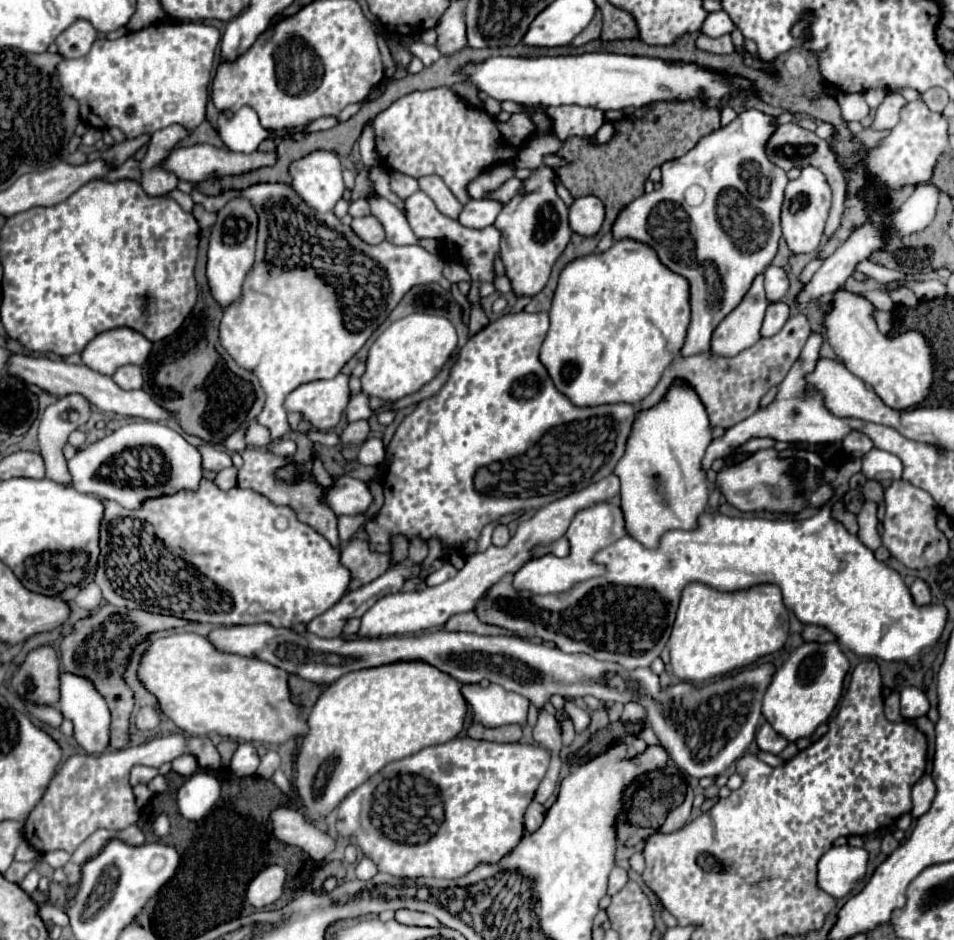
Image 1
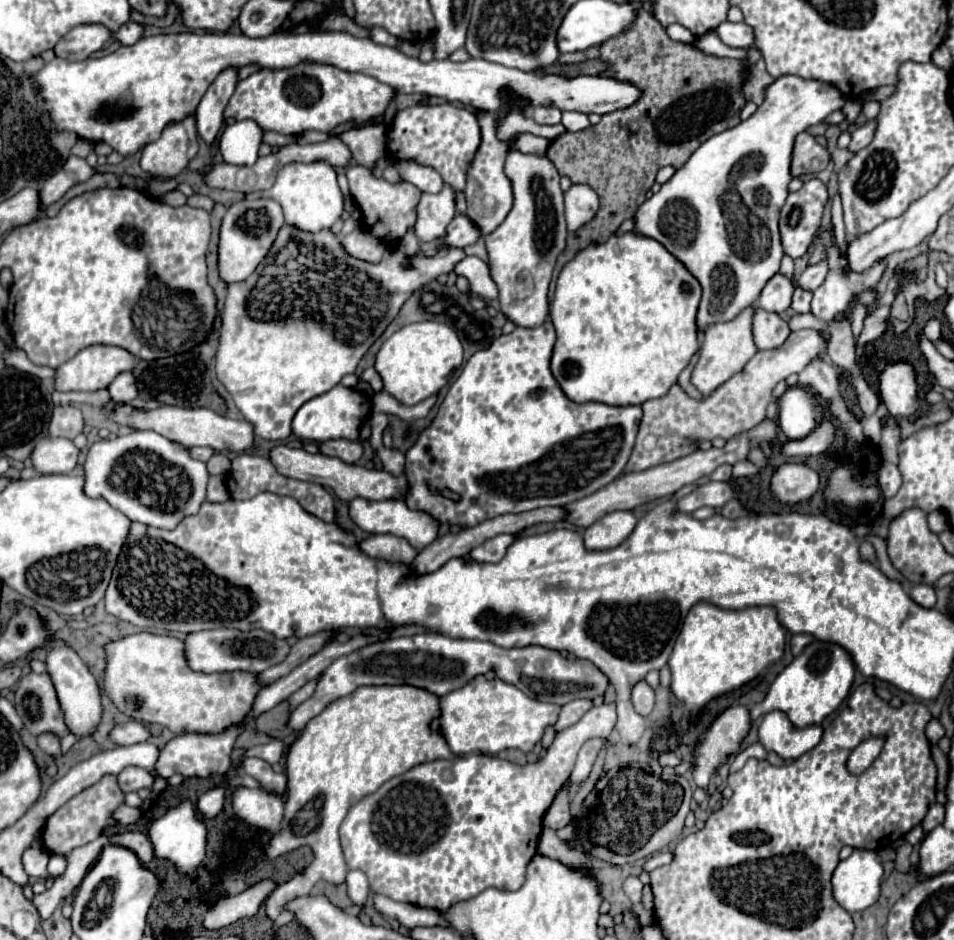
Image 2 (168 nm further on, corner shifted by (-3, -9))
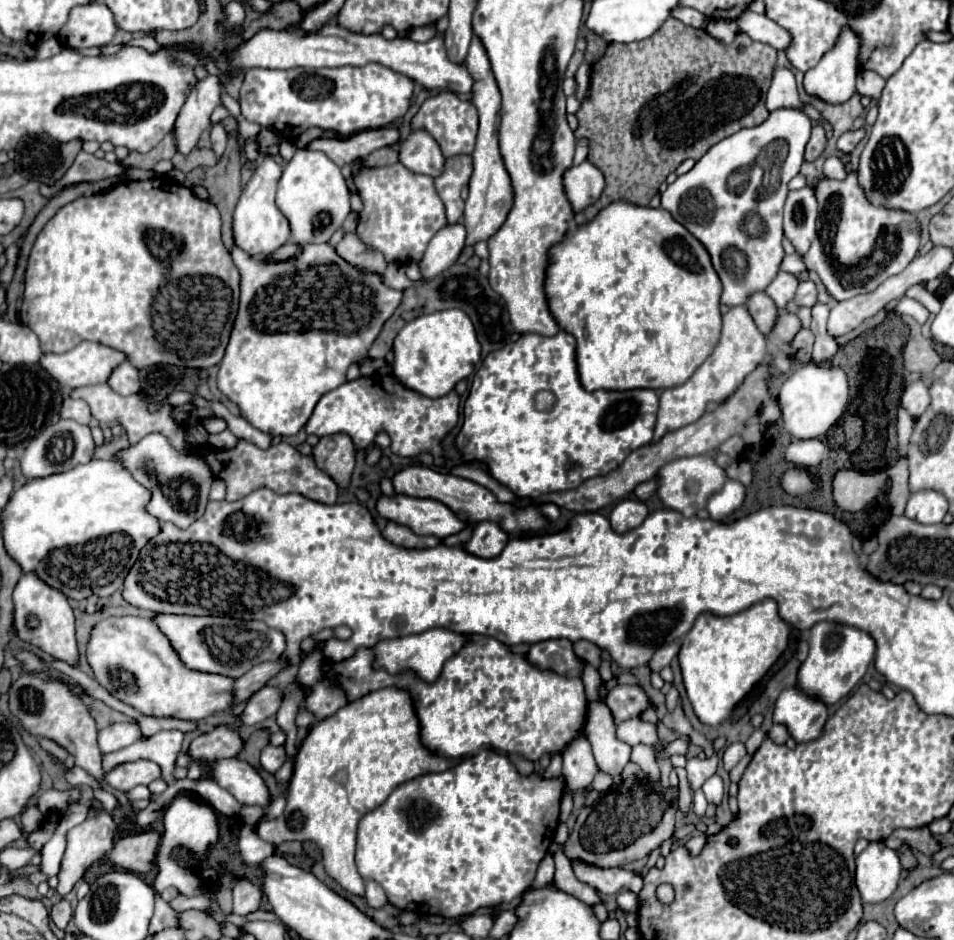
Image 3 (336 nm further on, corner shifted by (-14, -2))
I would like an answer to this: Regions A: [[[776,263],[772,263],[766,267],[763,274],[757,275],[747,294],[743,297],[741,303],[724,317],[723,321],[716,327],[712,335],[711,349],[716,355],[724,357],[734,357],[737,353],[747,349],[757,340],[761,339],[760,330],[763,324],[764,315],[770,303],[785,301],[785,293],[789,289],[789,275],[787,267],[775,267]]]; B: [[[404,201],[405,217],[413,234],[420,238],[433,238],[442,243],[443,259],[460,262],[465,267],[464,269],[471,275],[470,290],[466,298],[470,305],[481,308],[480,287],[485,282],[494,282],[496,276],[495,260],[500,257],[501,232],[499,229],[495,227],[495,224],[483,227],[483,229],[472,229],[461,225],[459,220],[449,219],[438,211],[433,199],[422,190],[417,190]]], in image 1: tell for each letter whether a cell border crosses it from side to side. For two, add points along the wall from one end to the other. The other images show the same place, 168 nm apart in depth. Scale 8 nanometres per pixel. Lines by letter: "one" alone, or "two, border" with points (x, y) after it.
A: two, border (763, 274), (764, 295), (770, 302)
B: one

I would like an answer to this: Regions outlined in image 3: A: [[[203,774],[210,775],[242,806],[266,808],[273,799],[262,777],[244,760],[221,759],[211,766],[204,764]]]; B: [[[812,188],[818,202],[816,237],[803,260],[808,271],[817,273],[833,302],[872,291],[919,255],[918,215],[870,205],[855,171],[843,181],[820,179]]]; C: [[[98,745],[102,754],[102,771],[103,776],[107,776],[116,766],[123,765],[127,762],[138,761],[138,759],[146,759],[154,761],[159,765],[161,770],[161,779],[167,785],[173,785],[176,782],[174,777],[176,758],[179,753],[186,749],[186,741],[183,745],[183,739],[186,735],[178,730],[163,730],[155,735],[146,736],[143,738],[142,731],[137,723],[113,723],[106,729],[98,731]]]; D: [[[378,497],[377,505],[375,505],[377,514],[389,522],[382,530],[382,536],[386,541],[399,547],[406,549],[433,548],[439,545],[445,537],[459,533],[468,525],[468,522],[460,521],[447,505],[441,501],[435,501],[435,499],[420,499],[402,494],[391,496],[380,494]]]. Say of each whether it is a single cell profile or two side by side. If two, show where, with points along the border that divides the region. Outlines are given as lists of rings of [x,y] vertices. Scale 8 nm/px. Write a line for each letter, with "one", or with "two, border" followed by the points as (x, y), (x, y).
A: one
B: one
C: two, border (143, 738), (137, 739), (117, 751), (102, 754)
D: two, border (388, 521), (390, 520), (409, 527), (416, 534), (436, 536), (440, 541)

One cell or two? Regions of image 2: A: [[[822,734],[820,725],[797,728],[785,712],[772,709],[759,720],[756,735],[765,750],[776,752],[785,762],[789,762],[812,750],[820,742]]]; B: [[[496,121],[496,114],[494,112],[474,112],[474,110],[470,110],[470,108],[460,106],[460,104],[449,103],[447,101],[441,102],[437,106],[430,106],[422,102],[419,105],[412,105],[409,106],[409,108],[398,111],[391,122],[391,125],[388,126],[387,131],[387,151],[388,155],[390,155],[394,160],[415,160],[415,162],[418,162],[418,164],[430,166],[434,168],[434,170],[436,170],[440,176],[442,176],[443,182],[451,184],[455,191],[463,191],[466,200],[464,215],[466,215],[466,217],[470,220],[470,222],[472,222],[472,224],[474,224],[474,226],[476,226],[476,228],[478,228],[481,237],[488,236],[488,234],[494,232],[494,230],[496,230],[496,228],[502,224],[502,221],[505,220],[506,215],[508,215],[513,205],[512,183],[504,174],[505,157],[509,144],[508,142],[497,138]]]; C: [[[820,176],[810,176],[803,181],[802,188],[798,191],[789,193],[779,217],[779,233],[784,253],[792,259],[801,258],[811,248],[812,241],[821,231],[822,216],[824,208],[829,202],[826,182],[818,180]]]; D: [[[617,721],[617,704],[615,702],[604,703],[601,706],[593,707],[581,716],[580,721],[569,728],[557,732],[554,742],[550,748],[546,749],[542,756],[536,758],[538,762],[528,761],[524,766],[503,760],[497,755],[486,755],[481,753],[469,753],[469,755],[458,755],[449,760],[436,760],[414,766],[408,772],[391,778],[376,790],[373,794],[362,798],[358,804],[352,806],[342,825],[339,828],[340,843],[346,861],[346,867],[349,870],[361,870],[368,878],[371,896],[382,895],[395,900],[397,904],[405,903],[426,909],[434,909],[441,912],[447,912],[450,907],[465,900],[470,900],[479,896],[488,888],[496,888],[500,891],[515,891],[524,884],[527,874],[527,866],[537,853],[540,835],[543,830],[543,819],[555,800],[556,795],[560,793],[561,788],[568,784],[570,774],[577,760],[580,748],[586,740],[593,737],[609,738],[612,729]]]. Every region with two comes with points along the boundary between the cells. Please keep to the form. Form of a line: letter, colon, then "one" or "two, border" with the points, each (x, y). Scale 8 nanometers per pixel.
A: one
B: two, border (475, 112), (474, 115), (479, 126), (480, 138), (475, 154), (465, 172), (463, 190)
C: one
D: one

